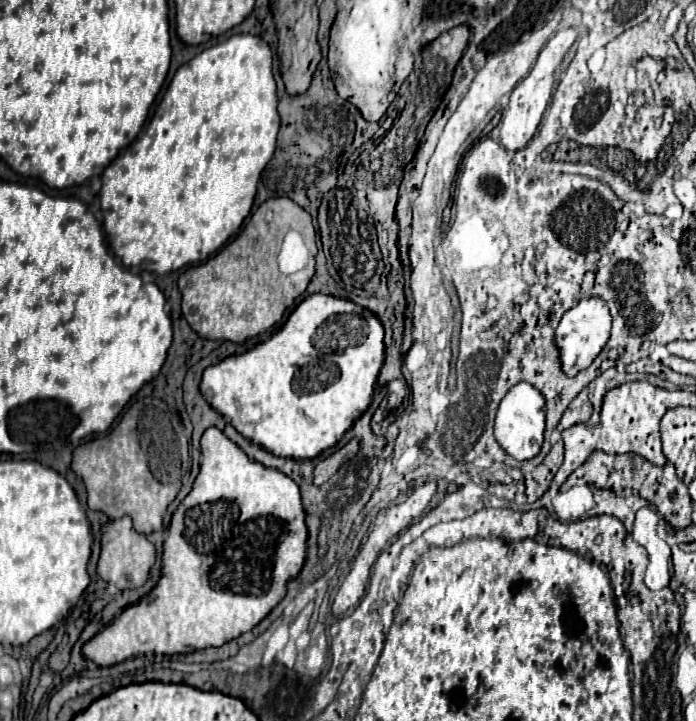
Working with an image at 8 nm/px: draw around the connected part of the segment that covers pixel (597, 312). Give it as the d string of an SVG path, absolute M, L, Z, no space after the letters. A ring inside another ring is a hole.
M584 298L580 300L574 308L570 308L568 312L564 312L558 328L556 328L556 348L560 352L560 364L562 364L562 372L566 376L576 376L580 370L588 368L592 364L592 360L600 354L600 350L606 346L608 338L610 338L610 312L606 308L606 304L598 298Z

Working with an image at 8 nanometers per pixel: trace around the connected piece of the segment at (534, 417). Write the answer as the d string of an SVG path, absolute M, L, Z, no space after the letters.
M520 382L512 386L506 396L498 404L496 422L494 422L494 436L496 442L506 450L514 460L524 462L540 452L542 440L544 440L544 426L546 426L546 402L542 400L542 394L528 382Z

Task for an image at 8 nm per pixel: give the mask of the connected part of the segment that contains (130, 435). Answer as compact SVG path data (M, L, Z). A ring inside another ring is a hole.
M146 396L128 408L110 434L80 444L72 452L72 470L84 480L88 508L100 510L108 518L130 516L140 534L150 534L162 528L166 508L178 494L174 486L178 482L182 486L182 464L186 460L190 460L188 440L178 414L166 402Z

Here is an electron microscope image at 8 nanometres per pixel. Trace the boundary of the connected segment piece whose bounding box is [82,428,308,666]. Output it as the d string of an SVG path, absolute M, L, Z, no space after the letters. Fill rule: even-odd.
M208 428L202 438L200 438L200 448L202 448L202 462L200 462L200 472L194 480L194 486L190 490L190 494L182 500L182 504L176 508L176 512L172 514L170 526L168 526L168 536L164 540L162 546L162 574L156 582L156 586L144 596L140 598L136 604L124 608L108 626L102 628L102 632L98 632L96 636L92 636L84 646L82 646L82 656L86 660L92 660L98 666L114 666L118 662L124 662L130 656L138 656L138 654L184 654L184 652L194 652L200 648L208 648L208 646L222 646L224 642L238 638L240 634L252 630L286 594L286 582L290 578L294 578L306 560L306 538L308 538L308 530L304 524L306 512L302 506L302 498L300 498L300 488L298 484L288 478L286 474L282 474L280 470L274 468L266 468L254 460L250 460L230 438L226 438L218 428Z

